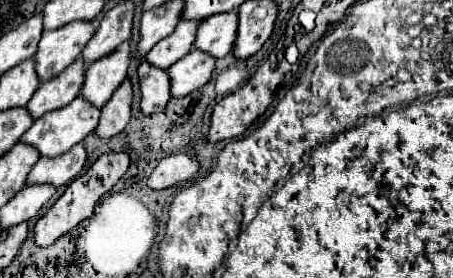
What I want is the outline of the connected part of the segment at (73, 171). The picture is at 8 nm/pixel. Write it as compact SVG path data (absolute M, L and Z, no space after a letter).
M82 143L74 145L70 151L66 151L60 157L38 159L38 163L32 167L32 171L26 177L26 185L48 183L54 187L62 187L80 175L84 161L86 161L86 153Z

